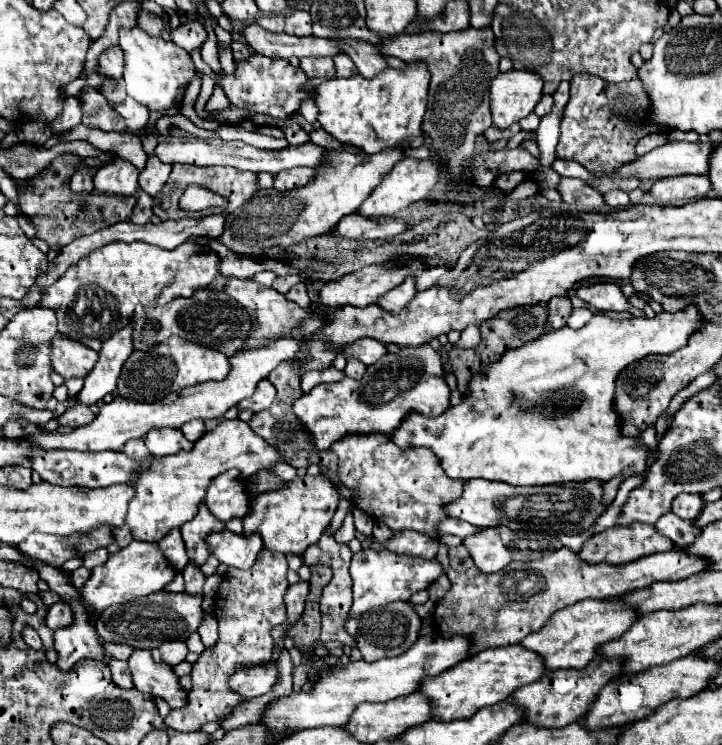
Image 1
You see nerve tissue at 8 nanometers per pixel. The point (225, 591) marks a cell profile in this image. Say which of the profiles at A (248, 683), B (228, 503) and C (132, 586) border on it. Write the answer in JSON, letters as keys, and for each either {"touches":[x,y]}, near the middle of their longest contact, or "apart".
{"A":{"touches":[235,690]},"B":"apart","C":"apart"}

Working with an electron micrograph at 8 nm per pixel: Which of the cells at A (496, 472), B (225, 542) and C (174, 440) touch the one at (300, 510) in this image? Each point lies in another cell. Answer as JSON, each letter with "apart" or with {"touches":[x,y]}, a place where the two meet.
{"A":"apart","B":{"touches":[256,534]},"C":"apart"}

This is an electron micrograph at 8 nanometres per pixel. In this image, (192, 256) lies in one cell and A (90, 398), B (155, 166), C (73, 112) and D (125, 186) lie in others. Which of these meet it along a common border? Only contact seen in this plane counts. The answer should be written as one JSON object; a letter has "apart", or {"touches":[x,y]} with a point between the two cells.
{"A":{"touches":[111,336]},"B":"apart","C":"apart","D":"apart"}

